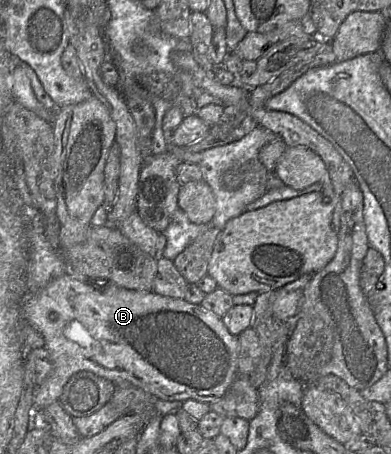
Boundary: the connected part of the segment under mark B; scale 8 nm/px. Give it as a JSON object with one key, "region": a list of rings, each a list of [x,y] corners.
{"region":[[[64,274],[51,281],[41,291],[34,294],[26,293],[25,295],[22,304],[22,313],[29,324],[42,334],[45,341],[44,348],[48,350],[53,359],[52,371],[41,384],[35,387],[32,423],[42,422],[42,410],[48,405],[57,402],[69,378],[82,370],[93,372],[114,383],[129,383],[151,393],[156,399],[166,401],[184,402],[189,399],[194,399],[211,404],[220,399],[227,392],[237,376],[239,340],[238,336],[229,332],[221,317],[204,309],[200,304],[193,304],[185,299],[162,296],[154,291],[131,290],[118,285],[111,285],[107,288],[99,288],[99,286],[102,285],[94,284],[94,281],[81,281],[71,275]]]}

